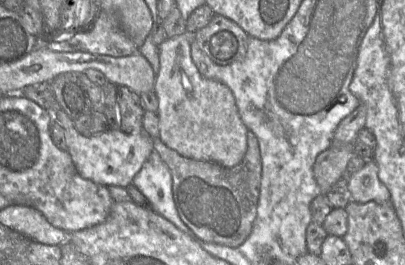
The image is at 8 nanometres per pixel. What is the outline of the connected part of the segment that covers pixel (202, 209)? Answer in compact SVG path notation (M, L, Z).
M251 131L247 133L247 150L243 160L228 168L220 164L186 158L167 147L160 138L153 139L154 150L168 166L172 176L172 192L177 212L183 223L201 240L209 243L238 248L250 235L257 216L257 206L261 184L261 155L257 137Z

